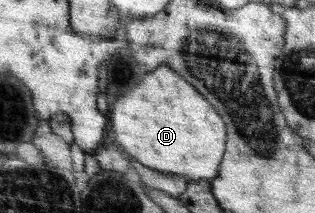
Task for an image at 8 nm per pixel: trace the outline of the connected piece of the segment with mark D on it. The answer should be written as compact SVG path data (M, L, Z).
M160 65L148 73L128 95L122 95L112 109L116 141L146 167L176 173L190 181L212 180L224 155L226 127L216 109L178 73Z

